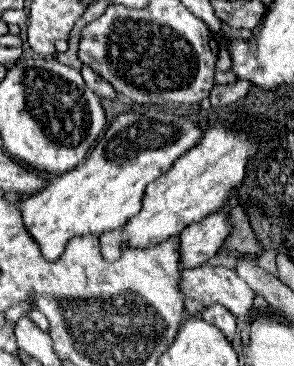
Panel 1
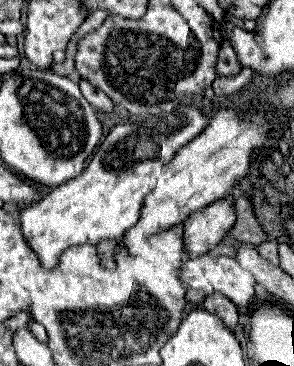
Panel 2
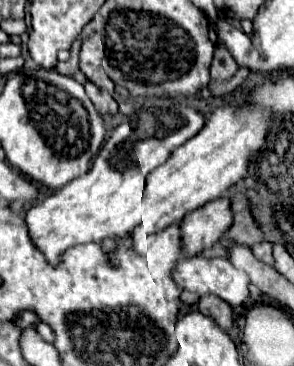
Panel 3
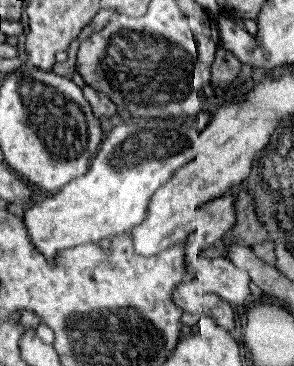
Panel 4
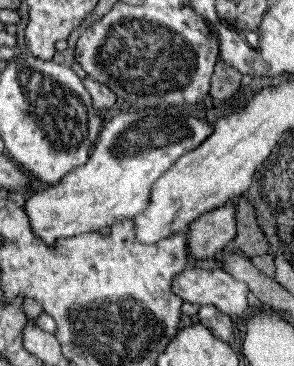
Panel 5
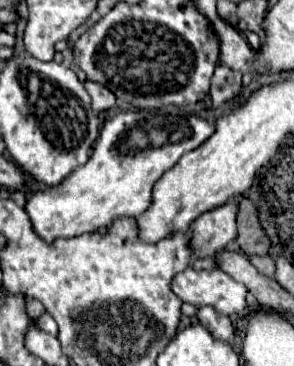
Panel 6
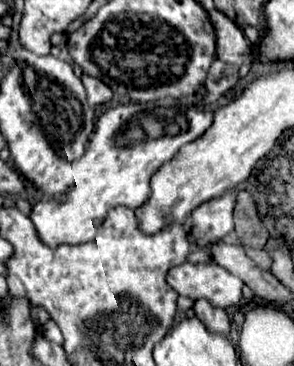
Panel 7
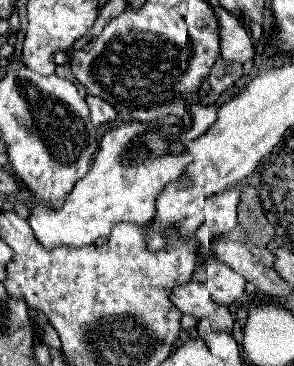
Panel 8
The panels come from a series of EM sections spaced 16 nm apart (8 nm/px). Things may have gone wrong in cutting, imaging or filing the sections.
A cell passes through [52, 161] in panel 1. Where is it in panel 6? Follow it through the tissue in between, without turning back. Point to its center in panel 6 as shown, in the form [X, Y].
[45, 115]

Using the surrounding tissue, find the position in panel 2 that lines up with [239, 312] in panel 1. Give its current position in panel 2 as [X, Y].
[242, 301]

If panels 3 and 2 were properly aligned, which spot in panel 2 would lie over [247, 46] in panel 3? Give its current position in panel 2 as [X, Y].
[252, 45]

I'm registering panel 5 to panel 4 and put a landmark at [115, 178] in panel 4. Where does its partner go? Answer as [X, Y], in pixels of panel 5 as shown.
[115, 167]

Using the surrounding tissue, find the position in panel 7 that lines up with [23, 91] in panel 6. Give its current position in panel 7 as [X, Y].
[27, 99]

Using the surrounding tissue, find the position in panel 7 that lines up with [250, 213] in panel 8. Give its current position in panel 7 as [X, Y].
[247, 216]

